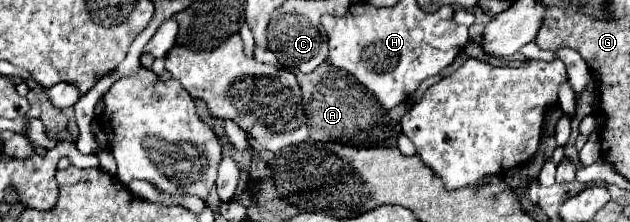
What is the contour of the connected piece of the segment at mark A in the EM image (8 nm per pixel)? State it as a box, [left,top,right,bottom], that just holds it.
[296,60,408,148]

